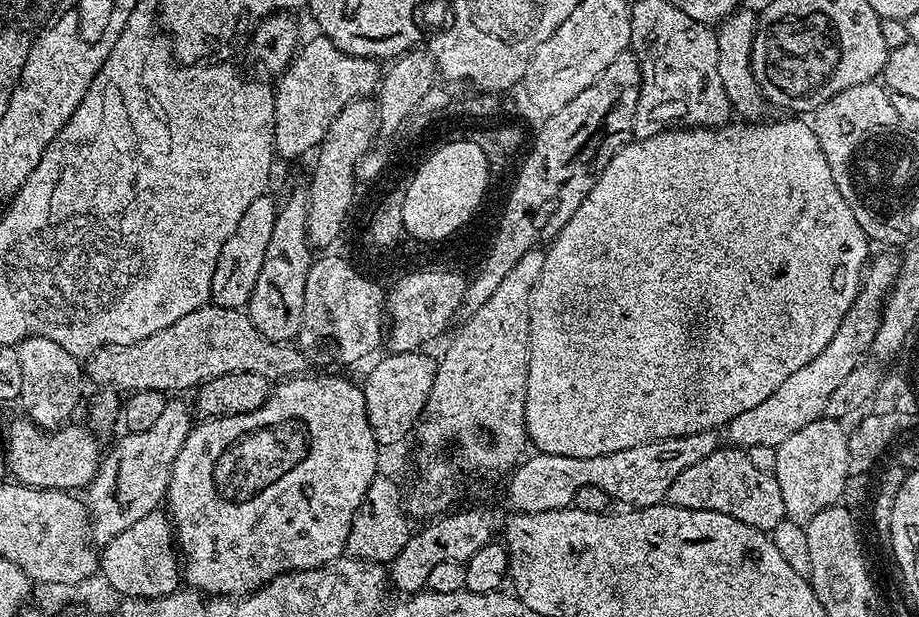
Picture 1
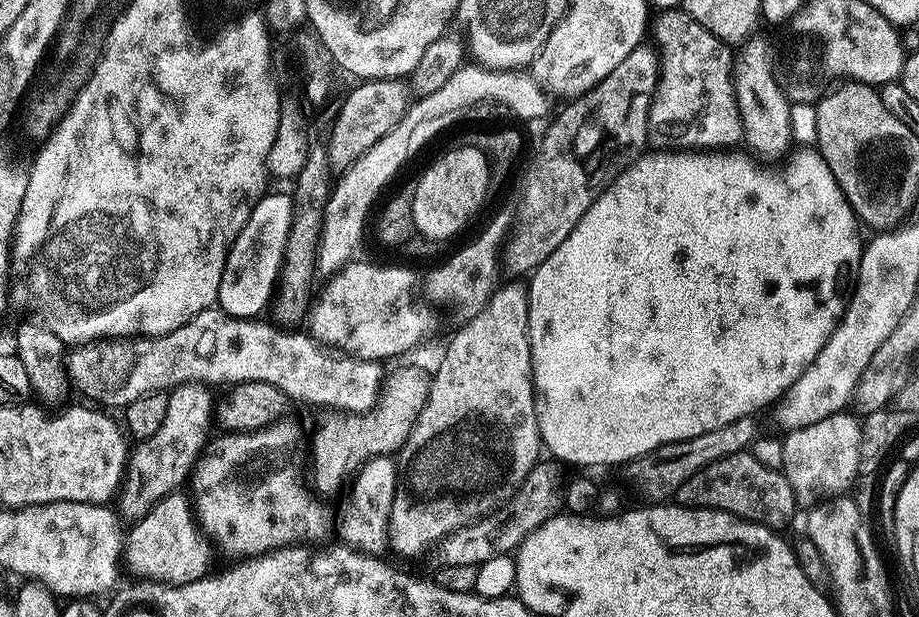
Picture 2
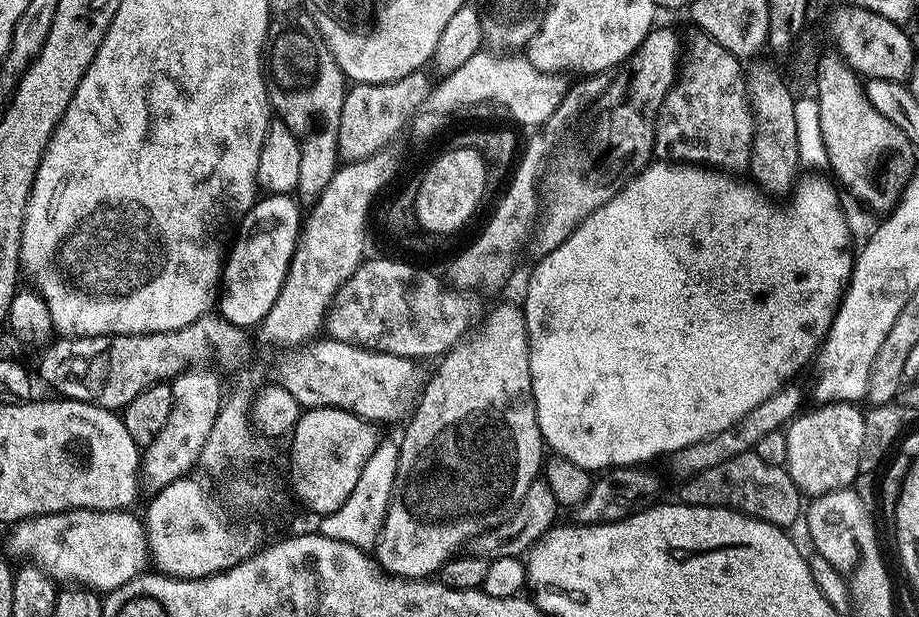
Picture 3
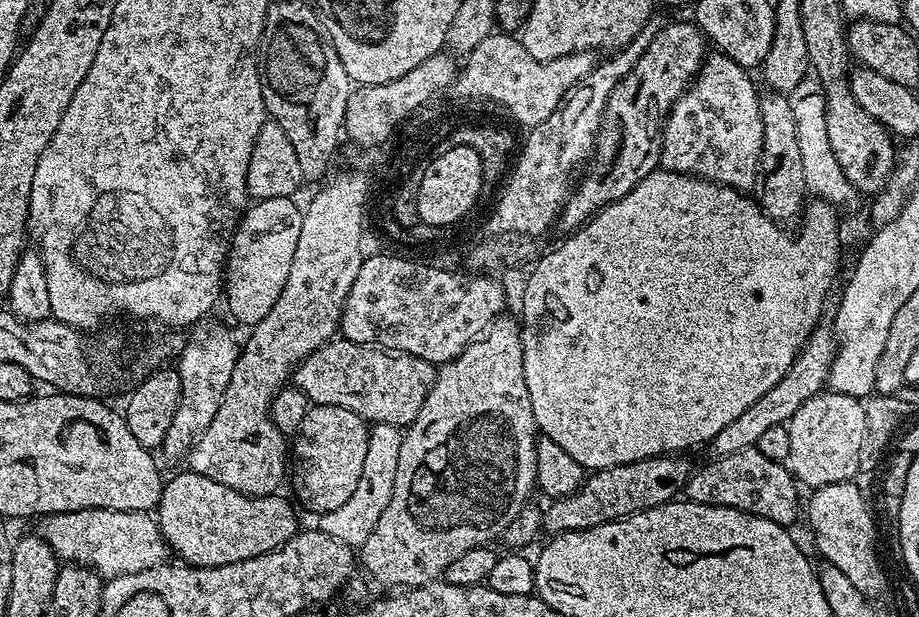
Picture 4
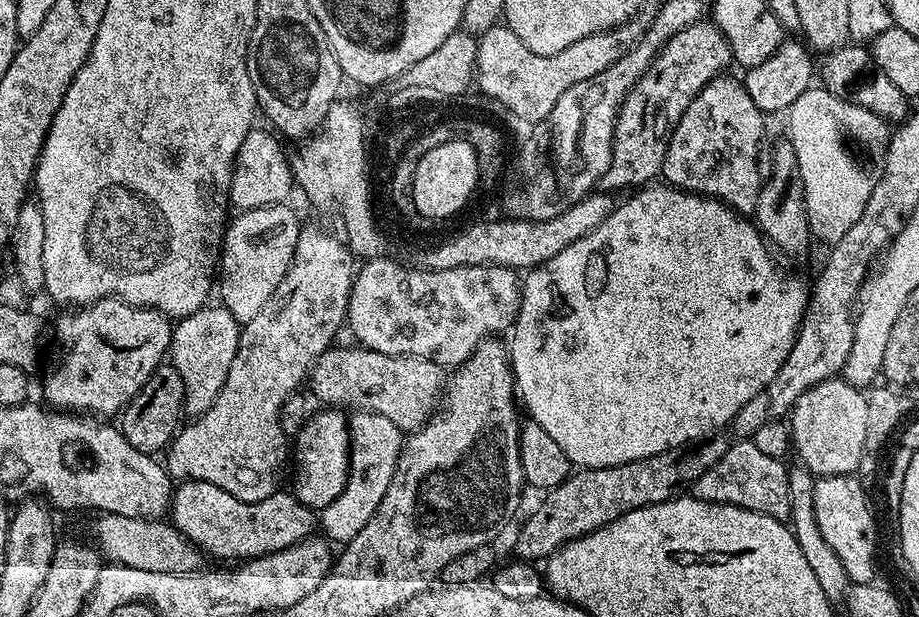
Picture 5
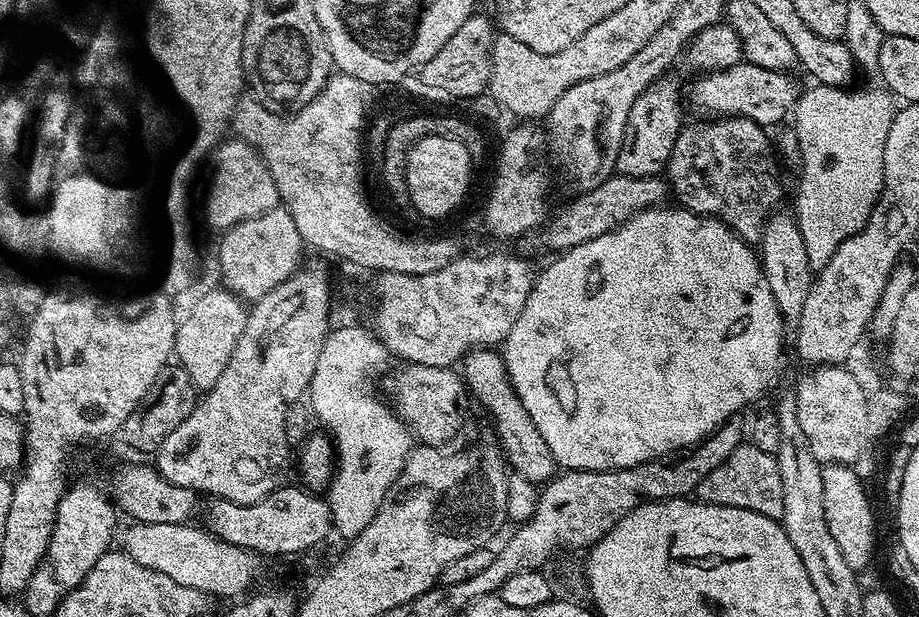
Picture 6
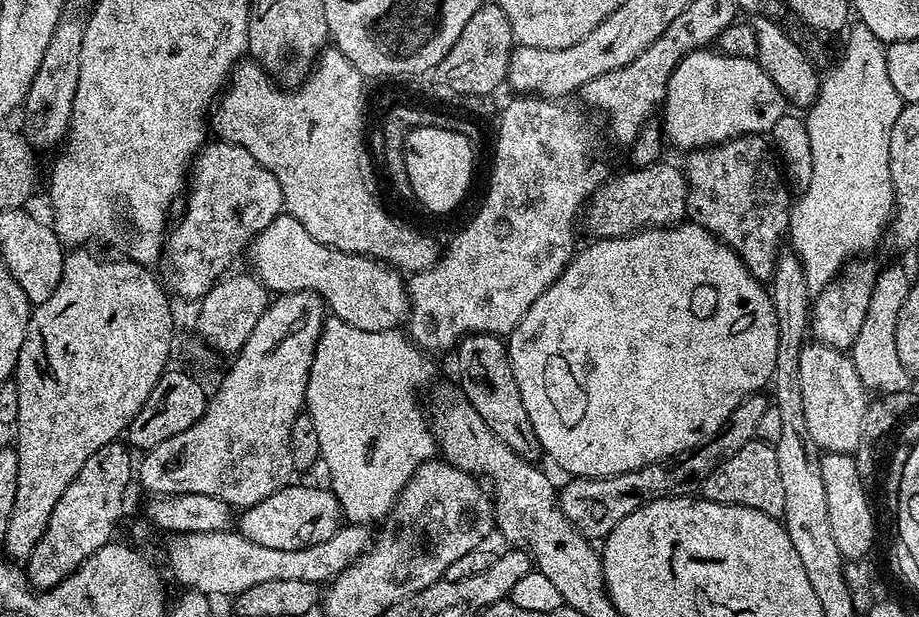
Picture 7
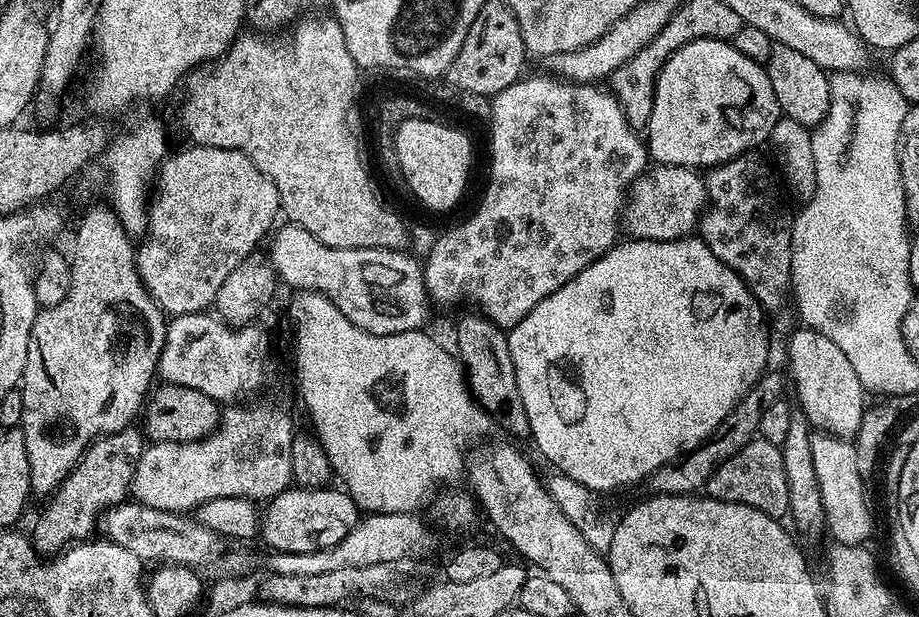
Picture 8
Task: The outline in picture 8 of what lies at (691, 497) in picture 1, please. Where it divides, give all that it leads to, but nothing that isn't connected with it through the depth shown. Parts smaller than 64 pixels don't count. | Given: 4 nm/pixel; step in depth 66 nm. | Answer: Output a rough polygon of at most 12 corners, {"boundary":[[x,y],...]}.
{"boundary":[[753,438],[706,485],[718,502],[788,516],[781,445]]}

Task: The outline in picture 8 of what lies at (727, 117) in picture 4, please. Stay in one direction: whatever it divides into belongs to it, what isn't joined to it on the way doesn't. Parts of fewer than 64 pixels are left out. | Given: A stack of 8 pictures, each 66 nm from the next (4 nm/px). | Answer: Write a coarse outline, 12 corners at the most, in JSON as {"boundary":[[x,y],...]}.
{"boundary":[[745,154],[707,169],[699,239],[765,313],[792,282],[777,177]]}

